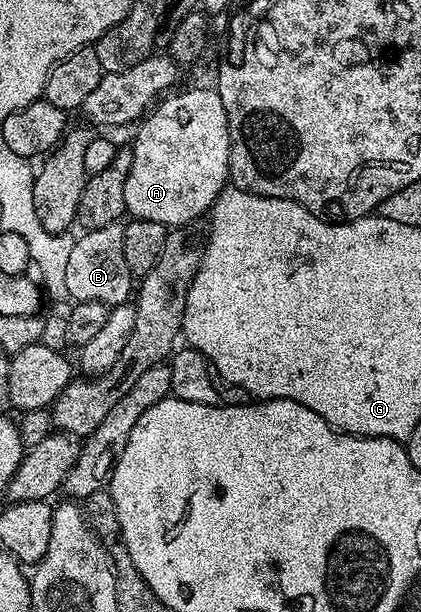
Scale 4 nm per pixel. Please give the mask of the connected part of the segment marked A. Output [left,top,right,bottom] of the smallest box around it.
[126,86,230,226]

